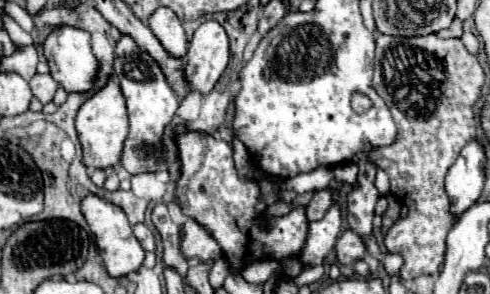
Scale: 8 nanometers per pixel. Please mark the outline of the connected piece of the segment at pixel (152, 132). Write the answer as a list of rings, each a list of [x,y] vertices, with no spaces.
[[[123,34],[115,44],[113,70],[115,70],[115,76],[123,90],[123,96],[127,100],[127,112],[129,112],[129,124],[131,124],[129,136],[125,140],[121,164],[131,174],[155,170],[165,154],[161,136],[163,136],[165,126],[175,116],[175,110],[179,108],[179,98],[173,92],[171,84],[167,82],[165,74],[161,72],[159,64],[155,64],[155,60],[151,60],[151,56],[147,56],[147,52],[143,52],[135,44],[135,40],[131,40],[131,36],[127,36],[127,34]]]

